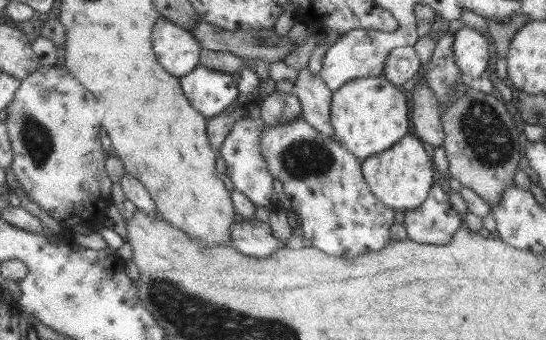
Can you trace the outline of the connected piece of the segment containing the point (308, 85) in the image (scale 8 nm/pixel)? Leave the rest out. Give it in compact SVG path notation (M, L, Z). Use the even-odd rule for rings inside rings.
M308 67L303 68L294 84L294 92L300 100L304 121L319 134L334 137L334 130L330 123L333 91L325 85L323 78L317 73L311 73Z

